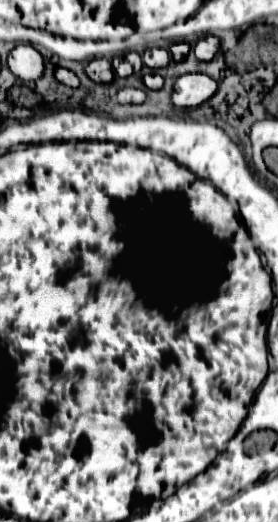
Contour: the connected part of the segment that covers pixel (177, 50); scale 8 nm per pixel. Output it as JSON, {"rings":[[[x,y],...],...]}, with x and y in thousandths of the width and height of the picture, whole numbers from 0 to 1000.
{"rings":[[[629,82],[608,90],[608,102],[622,117],[658,115],[683,100],[687,88],[673,82]]]}

